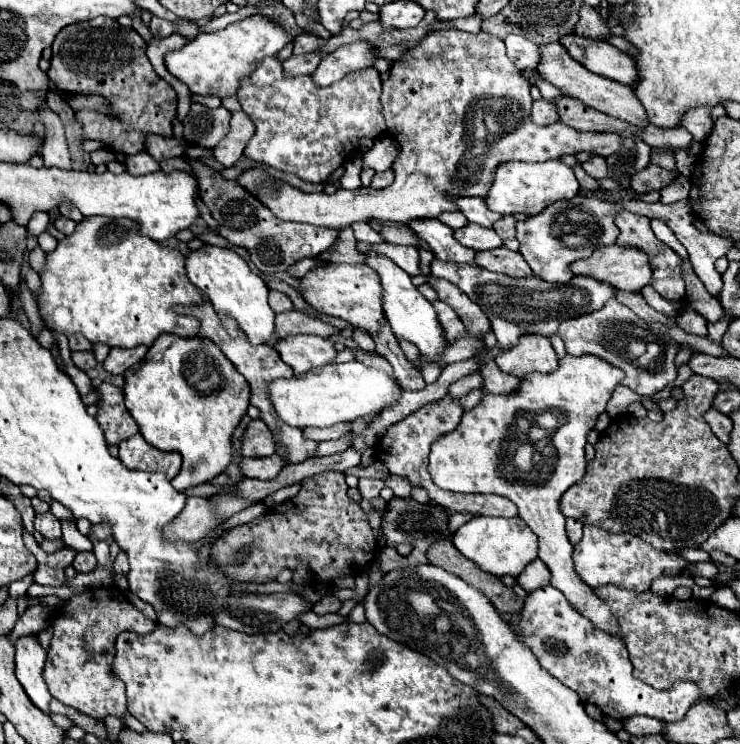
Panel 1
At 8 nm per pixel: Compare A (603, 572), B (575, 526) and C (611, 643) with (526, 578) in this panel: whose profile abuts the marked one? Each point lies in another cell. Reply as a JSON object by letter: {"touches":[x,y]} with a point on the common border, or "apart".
{"A":"apart","B":"apart","C":{"touches":[539,588]}}

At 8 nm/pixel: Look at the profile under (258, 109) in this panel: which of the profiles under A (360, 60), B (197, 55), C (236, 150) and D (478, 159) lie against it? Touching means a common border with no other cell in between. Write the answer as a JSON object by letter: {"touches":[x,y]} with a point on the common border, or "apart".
{"A":{"touches":[338,80]},"B":{"touches":[252,70]},"C":{"touches":[253,124]},"D":{"touches":[381,108]}}

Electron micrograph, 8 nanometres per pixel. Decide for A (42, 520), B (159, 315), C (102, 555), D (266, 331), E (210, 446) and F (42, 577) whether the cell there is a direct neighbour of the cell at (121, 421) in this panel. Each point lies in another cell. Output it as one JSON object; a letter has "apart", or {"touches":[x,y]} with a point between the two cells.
{"A":"apart","B":"apart","C":"apart","D":"apart","E":{"touches":[129,411]},"F":"apart"}

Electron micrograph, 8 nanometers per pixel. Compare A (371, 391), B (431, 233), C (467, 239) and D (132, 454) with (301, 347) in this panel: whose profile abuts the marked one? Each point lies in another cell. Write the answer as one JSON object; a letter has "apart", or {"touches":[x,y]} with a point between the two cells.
{"A":{"touches":[312,369]},"B":"apart","C":"apart","D":"apart"}

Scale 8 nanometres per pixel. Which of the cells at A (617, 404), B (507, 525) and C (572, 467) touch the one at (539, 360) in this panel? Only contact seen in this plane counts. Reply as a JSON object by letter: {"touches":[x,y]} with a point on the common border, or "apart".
{"A":"apart","B":"apart","C":{"touches":[542,373]}}

